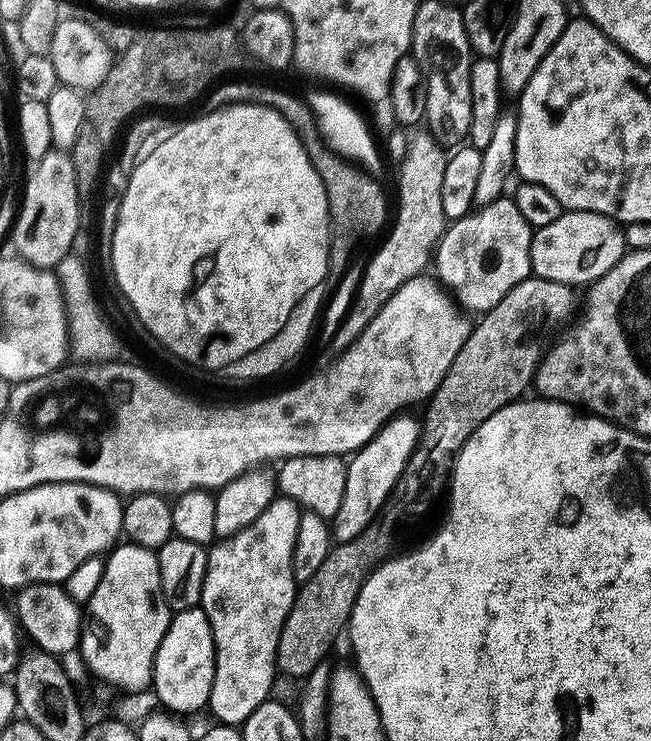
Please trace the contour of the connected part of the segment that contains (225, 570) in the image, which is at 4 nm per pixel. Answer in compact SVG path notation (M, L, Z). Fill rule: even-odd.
M277 498L250 527L230 537L223 537L209 549L206 578L203 580L203 590L200 595L200 606L201 609L204 608L216 650L216 665L212 670L214 682L211 686L208 708L217 716L215 719L223 724L243 725L258 705L269 699L268 691L272 688L272 675L277 675L278 672L276 667L278 638L298 587L293 578L292 554L301 511L300 505L293 500Z

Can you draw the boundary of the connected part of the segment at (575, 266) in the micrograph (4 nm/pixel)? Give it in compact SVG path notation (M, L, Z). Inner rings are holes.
M564 210L557 220L550 222L550 226L542 226L535 229L532 234L532 271L537 276L562 282L569 286L576 284L591 285L593 280L602 278L612 267L626 254L624 233L621 225L613 220L611 216L603 216L591 210Z

